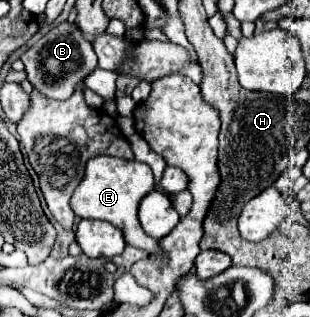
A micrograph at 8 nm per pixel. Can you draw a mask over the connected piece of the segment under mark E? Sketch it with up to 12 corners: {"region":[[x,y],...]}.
{"region":[[95,156],[73,192],[81,218],[121,228],[129,246],[161,258],[137,220],[153,190],[147,164]]}

